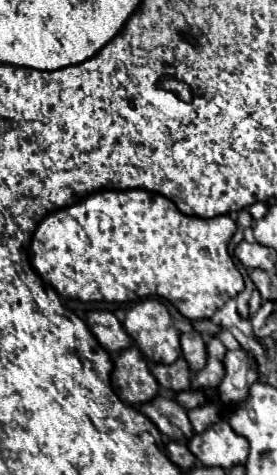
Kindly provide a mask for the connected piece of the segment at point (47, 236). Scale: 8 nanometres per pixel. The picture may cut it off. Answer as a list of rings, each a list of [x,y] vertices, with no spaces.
[[[145,189],[93,193],[77,205],[57,209],[37,225],[31,241],[31,263],[45,283],[61,297],[79,301],[129,303],[143,297],[163,297],[187,319],[211,319],[227,299],[243,291],[243,277],[237,271],[227,245],[235,233],[229,215],[211,219],[183,215],[173,201]]]

